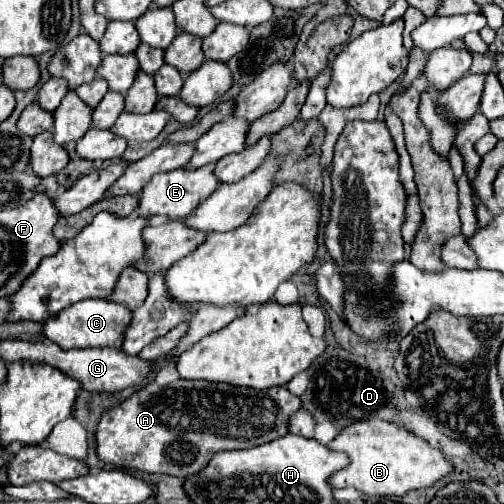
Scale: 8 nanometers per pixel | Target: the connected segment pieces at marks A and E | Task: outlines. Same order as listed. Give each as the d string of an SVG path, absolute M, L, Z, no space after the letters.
M177 380L167 386L149 382L139 394L127 398L123 404L109 408L97 424L97 454L103 464L113 464L119 468L141 470L149 474L169 474L187 478L205 470L213 454L221 450L247 450L285 434L299 434L313 438L313 416L303 410L301 398L293 396L285 386L275 386L269 390L251 390L243 386L207 382L207 380Z
M211 162L203 168L197 168L197 170L177 168L177 170L155 174L155 178L151 178L151 182L139 194L141 196L139 214L147 216L147 218L155 216L155 214L167 214L171 220L187 218L199 206L199 202L207 200L217 190L217 186L219 186L219 180L215 176L215 162Z

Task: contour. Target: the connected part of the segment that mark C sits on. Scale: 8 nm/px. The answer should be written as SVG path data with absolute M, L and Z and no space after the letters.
M87 298L83 302L77 302L75 306L69 306L63 310L63 314L57 314L55 318L47 318L43 326L43 336L53 340L57 346L63 346L63 350L69 348L95 348L95 346L111 346L121 348L123 346L123 334L127 326L131 324L133 312L113 300L107 298Z

